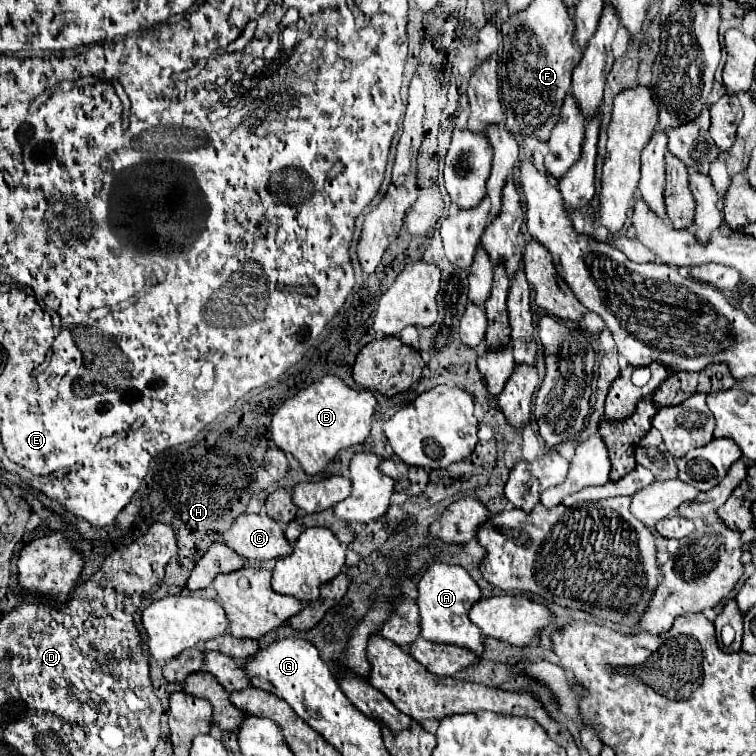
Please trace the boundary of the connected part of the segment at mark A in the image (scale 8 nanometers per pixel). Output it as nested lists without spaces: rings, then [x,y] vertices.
[[[433,563],[423,579],[419,581],[419,613],[421,613],[421,637],[433,643],[449,643],[457,647],[465,647],[475,655],[483,655],[483,635],[469,621],[469,609],[481,599],[479,585],[469,577],[469,573],[459,565]]]

